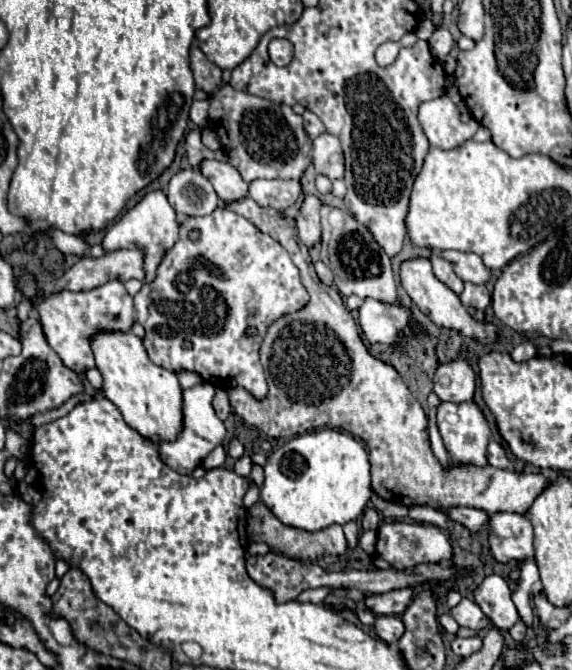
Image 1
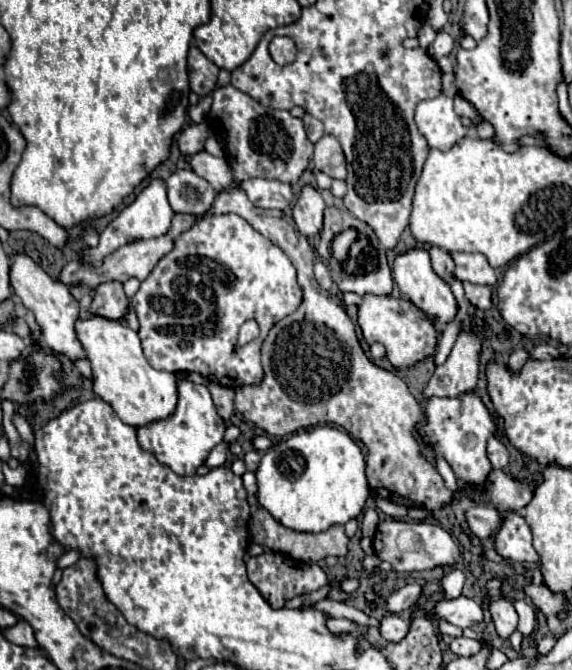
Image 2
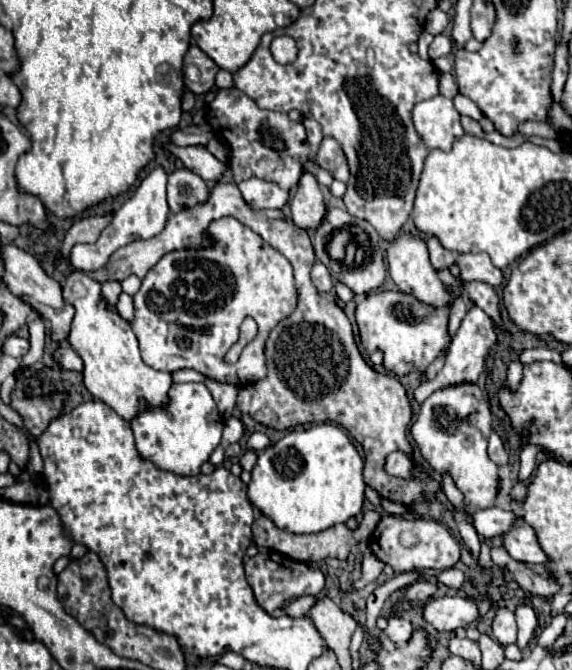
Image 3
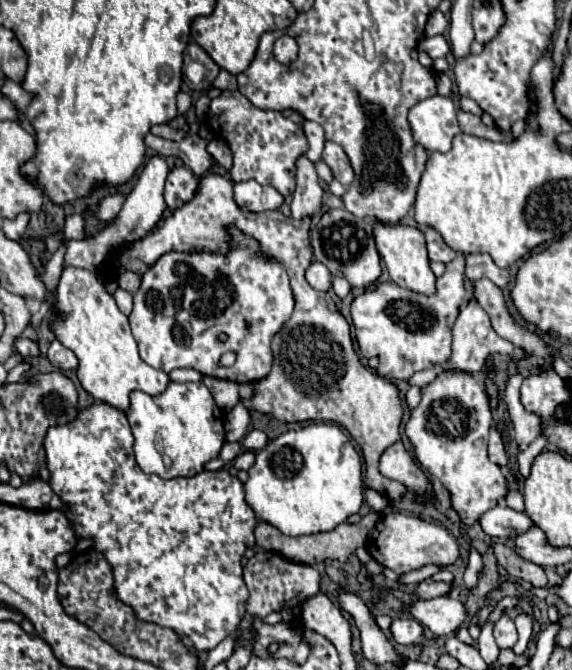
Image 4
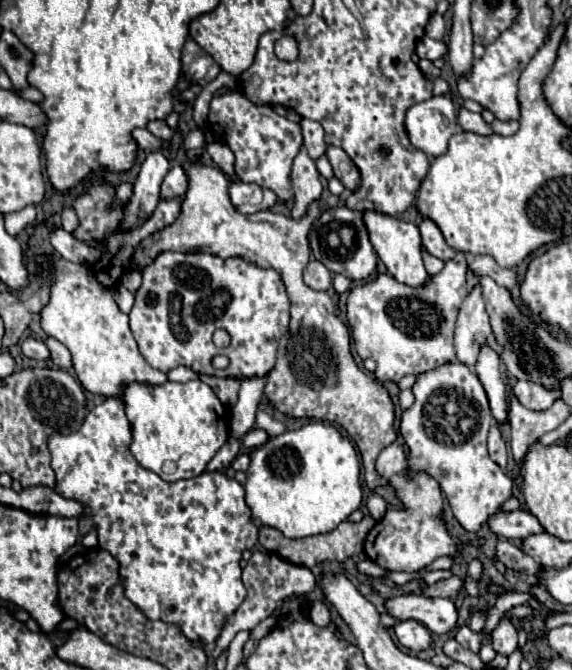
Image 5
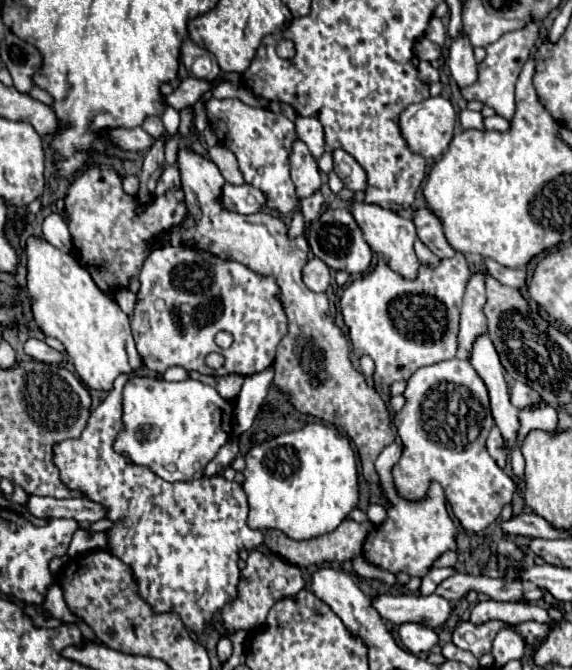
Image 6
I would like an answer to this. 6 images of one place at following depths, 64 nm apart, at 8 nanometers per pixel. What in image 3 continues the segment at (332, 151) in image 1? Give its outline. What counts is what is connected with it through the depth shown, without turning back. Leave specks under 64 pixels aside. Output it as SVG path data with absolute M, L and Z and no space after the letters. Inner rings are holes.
M324 138L322 140L322 146L320 146L316 162L318 162L318 166L326 168L336 180L348 182L348 176L350 176L348 162L346 162L346 156L344 156L340 144L334 138Z

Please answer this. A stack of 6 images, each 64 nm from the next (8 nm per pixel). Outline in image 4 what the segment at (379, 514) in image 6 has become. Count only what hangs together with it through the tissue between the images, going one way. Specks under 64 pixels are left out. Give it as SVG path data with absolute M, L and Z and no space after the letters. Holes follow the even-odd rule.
M368 490L368 492L366 492L366 502L368 502L368 506L370 506L374 512L378 512L378 514L382 514L382 512L386 510L386 506L388 506L388 498L386 498L384 494L376 492L376 490Z

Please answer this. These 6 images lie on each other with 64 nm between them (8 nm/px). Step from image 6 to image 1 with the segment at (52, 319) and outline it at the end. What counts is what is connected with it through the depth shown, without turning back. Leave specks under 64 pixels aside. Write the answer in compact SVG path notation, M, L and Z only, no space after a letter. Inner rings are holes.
M96 332L90 346L102 374L100 392L122 412L124 422L144 438L174 440L182 422L182 388L176 374L152 364L134 332Z

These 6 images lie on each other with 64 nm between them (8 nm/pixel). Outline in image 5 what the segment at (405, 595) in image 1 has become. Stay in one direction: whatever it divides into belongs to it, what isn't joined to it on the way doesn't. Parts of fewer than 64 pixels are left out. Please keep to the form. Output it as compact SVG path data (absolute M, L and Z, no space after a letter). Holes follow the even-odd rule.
M450 576L448 580L440 580L428 588L424 588L426 596L442 596L442 598L456 598L460 588L464 588L464 580L458 576Z

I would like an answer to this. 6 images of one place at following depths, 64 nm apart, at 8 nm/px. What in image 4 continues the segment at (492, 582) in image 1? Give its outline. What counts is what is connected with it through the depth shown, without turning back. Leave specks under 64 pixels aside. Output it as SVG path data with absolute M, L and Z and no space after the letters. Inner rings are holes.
M504 614L496 622L496 626L494 626L494 638L496 638L496 644L498 644L500 650L502 648L512 648L516 644L516 640L518 640L516 626L514 626L514 620L508 614Z

